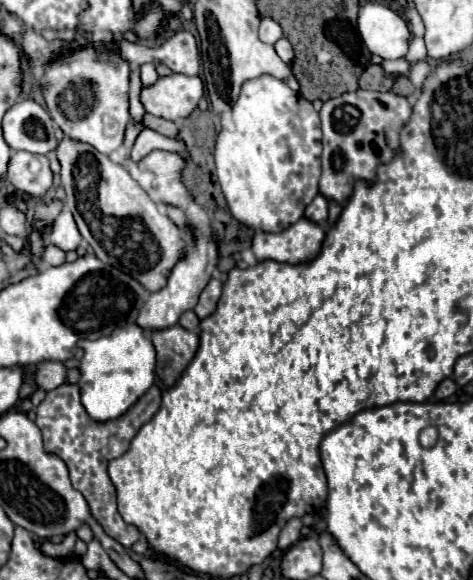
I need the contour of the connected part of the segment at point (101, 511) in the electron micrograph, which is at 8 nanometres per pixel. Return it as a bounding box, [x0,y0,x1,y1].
[36,383,160,547]

